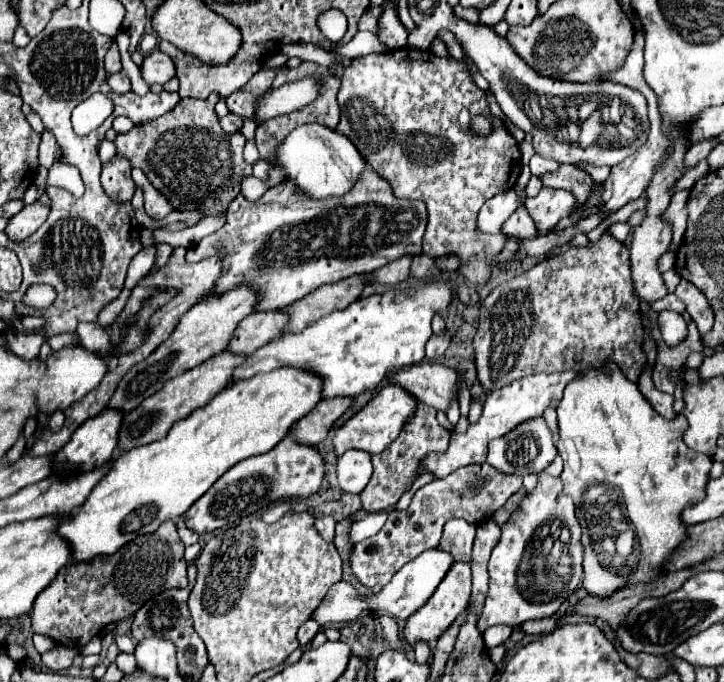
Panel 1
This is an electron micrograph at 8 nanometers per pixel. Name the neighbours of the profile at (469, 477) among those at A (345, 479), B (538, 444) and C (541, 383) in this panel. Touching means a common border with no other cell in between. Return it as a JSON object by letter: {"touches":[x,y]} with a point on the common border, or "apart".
{"A":"apart","B":{"touches":[501,471]},"C":{"touches":[459,467]}}

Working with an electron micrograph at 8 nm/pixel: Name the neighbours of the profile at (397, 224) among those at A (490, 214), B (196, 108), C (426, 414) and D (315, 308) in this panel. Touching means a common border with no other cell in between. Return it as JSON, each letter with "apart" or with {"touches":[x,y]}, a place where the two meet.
{"A":"apart","B":{"touches":[231,201]},"C":"apart","D":{"touches":[321,285]}}

